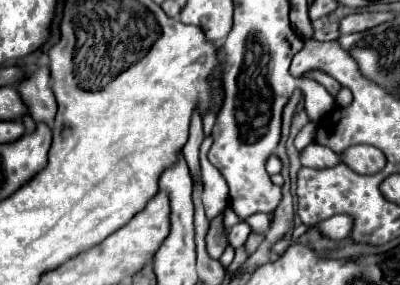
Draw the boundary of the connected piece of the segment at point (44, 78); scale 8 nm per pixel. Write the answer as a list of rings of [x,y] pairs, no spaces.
[[[41,67],[35,73],[27,75],[27,79],[23,79],[17,89],[21,99],[25,101],[25,105],[29,107],[29,115],[35,121],[45,121],[47,125],[53,123],[55,113],[57,113],[57,103],[55,103],[55,95],[49,87],[49,69]]]

